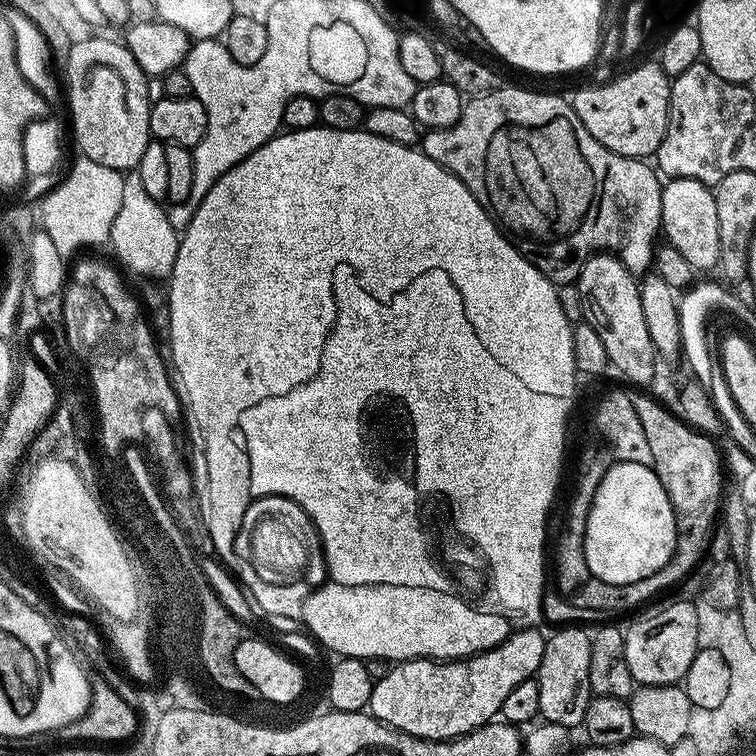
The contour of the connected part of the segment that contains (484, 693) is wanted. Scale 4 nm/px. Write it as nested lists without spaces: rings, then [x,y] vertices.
[[[536,626],[524,627],[528,628],[517,627],[498,646],[462,660],[401,660],[393,663],[390,674],[373,683],[367,711],[375,720],[423,740],[455,740],[457,736],[466,736],[475,728],[495,721],[510,690],[521,682],[533,679],[542,662],[545,633],[540,633]]]

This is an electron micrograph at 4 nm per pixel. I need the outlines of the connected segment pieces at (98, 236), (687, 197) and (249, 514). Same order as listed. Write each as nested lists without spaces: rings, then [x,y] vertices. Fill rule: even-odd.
[[[76,158],[68,177],[61,179],[55,187],[43,197],[38,216],[44,224],[42,231],[50,234],[58,254],[72,258],[79,248],[92,248],[95,244],[107,245],[114,218],[122,204],[122,188],[125,173],[110,166],[98,166],[98,162]]]
[[[678,178],[677,180],[669,179],[667,183],[661,187],[660,193],[662,194],[662,218],[660,219],[660,227],[663,235],[666,237],[667,243],[672,244],[674,246],[674,250],[678,250],[678,254],[682,254],[682,258],[686,258],[686,262],[690,262],[690,266],[697,273],[704,272],[707,268],[715,269],[720,263],[720,243],[718,242],[718,206],[716,205],[715,191],[713,191],[709,185],[698,182],[697,180]]]
[[[289,494],[251,497],[240,512],[235,528],[254,528],[252,552],[258,558],[258,570],[252,574],[256,580],[268,586],[304,586],[308,594],[314,594],[316,586],[330,574],[328,547],[324,542],[320,525],[314,524],[305,511]],[[276,546],[276,548],[266,548]]]

